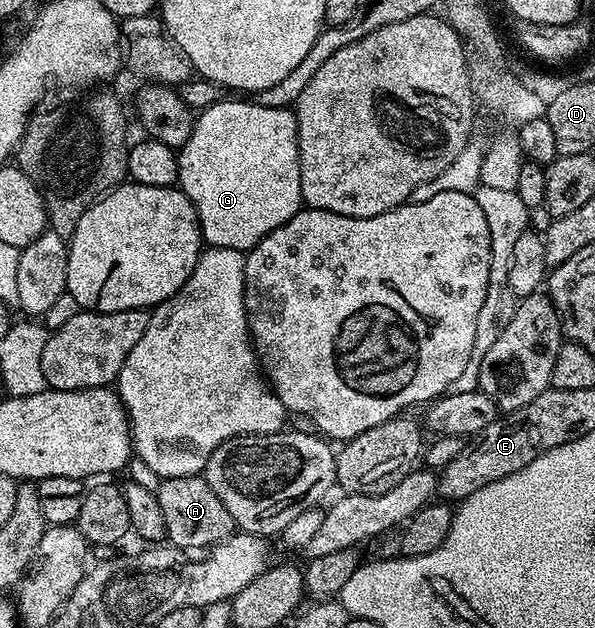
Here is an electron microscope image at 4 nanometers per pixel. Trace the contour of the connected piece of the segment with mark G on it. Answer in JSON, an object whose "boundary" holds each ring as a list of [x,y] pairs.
{"boundary":[[[221,100],[207,106],[205,110],[199,111],[195,115],[196,123],[190,132],[190,140],[179,147],[178,150],[178,186],[184,191],[184,195],[192,202],[196,210],[196,215],[200,221],[200,233],[203,241],[209,247],[234,248],[245,252],[252,250],[263,240],[274,228],[286,224],[302,208],[300,196],[300,153],[298,152],[298,124],[296,123],[295,113],[288,108],[270,108],[263,106],[258,100],[240,100],[244,102],[227,102]]]}

